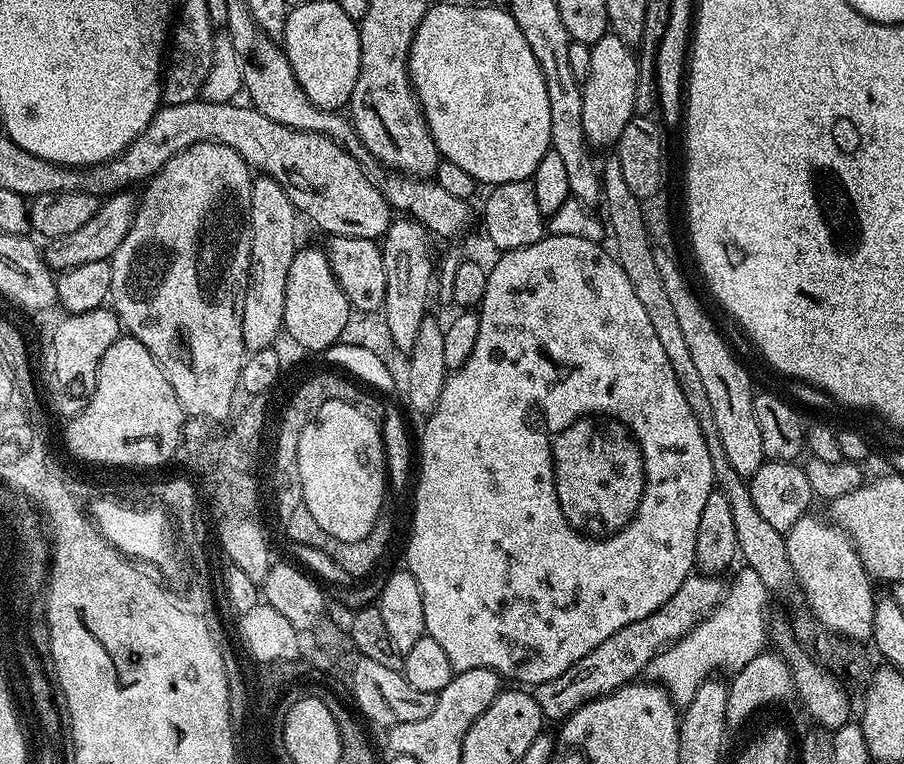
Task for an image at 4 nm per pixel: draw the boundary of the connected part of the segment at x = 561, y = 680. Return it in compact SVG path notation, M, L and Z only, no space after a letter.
M693 574L684 579L682 586L654 614L642 618L638 622L630 622L630 626L622 626L606 642L602 642L590 654L586 654L570 670L558 674L558 678L550 678L550 682L535 685L534 695L542 714L549 721L563 722L569 716L600 696L617 692L625 684L631 684L636 676L647 669L648 664L659 652L664 651L676 641L682 639L689 630L696 627L708 613L713 612L726 591L725 581L712 574Z

